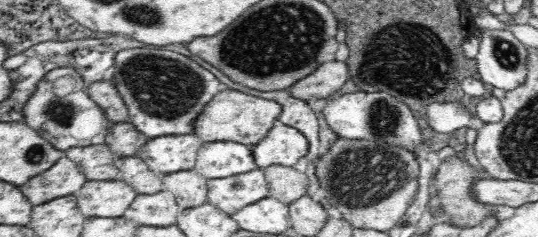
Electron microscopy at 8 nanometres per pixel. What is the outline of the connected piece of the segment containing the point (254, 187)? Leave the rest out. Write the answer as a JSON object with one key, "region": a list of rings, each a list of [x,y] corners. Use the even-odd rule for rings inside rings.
{"region":[[[260,168],[222,179],[207,180],[207,186],[207,202],[228,215],[269,196],[268,184]]]}

